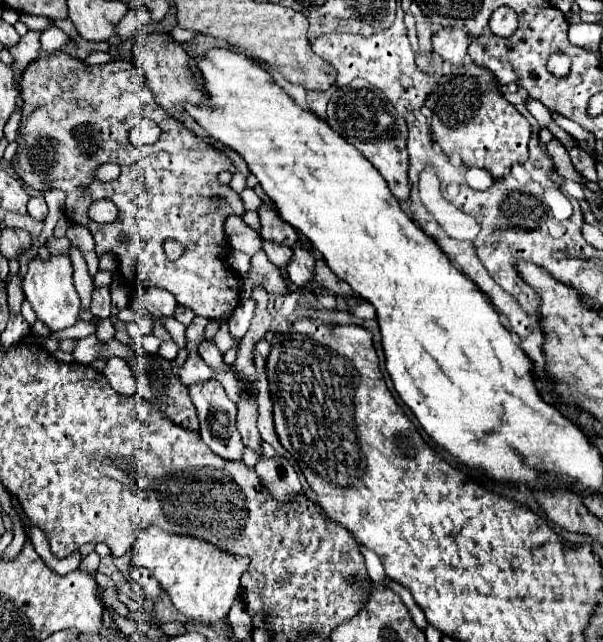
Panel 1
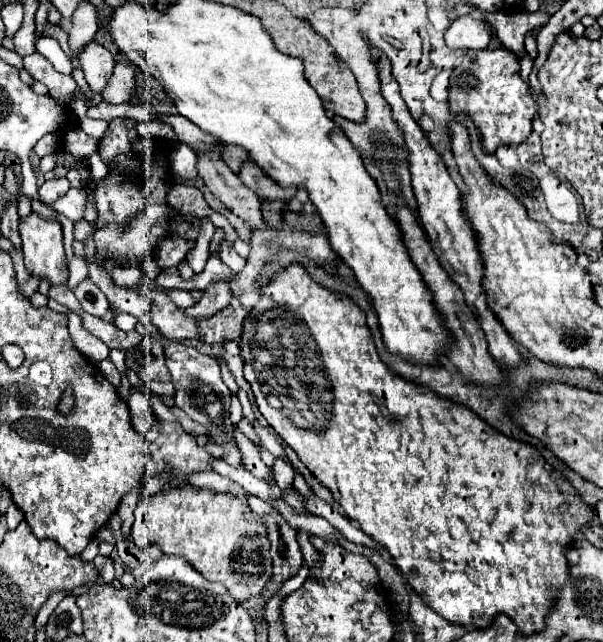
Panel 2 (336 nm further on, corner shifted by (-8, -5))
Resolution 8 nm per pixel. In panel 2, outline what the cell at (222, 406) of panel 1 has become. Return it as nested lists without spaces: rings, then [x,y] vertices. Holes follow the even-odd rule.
[[[176,341],[164,349],[164,355],[166,355],[166,367],[172,375],[172,383],[176,387],[176,395],[174,395],[176,407],[180,407],[184,413],[188,413],[194,421],[206,425],[210,429],[210,433],[216,437],[216,441],[224,443],[224,447],[226,447],[224,461],[228,461],[234,467],[242,467],[242,453],[230,435],[232,427],[234,427],[228,417],[232,393],[222,381],[218,361],[214,357],[202,355],[194,347],[188,347],[188,345],[182,345]]]

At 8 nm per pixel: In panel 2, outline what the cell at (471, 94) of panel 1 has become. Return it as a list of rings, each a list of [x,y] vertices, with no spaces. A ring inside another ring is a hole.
[[[504,47],[468,51],[452,71],[448,101],[452,111],[466,111],[474,119],[482,135],[482,145],[490,153],[500,145],[518,145],[526,141],[538,111],[530,85],[520,77],[518,57]]]

